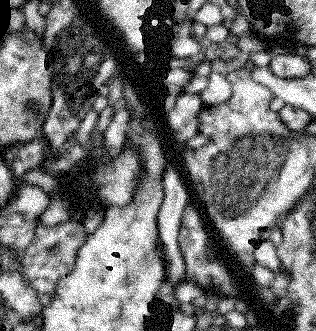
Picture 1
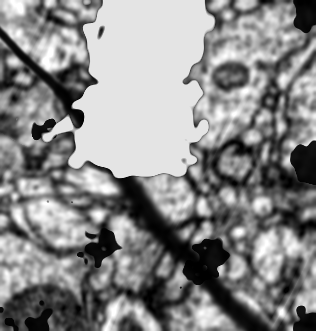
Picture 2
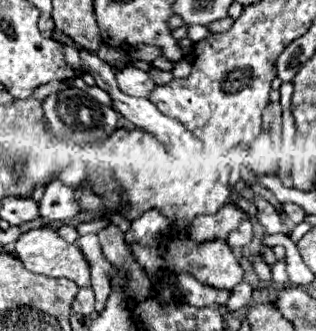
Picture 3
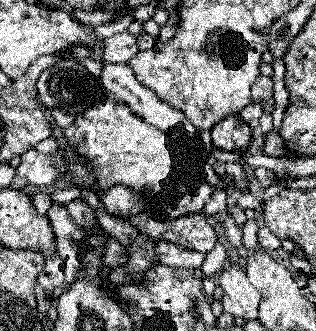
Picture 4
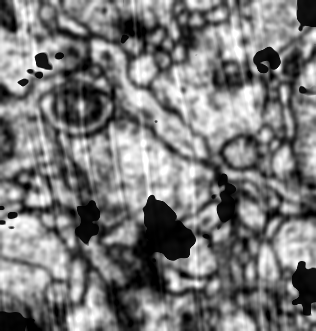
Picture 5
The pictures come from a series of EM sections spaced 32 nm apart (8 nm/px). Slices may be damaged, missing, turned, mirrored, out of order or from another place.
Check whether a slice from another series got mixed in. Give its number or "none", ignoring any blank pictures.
1

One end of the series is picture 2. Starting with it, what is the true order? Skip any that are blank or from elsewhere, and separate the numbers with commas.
2, 4, 3, 5

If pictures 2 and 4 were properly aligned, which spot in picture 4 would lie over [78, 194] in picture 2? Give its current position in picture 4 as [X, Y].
[30, 185]

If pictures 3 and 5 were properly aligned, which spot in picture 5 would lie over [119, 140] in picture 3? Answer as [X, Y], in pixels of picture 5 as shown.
[114, 132]

